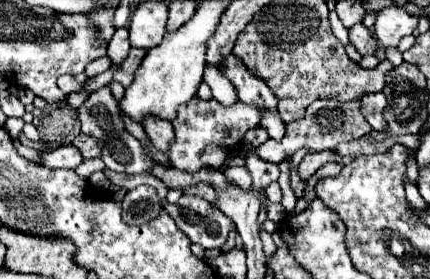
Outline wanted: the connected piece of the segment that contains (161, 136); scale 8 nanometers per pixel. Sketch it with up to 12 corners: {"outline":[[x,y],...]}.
{"outline":[[148,117],[142,127],[152,145],[168,155],[172,123]]}

